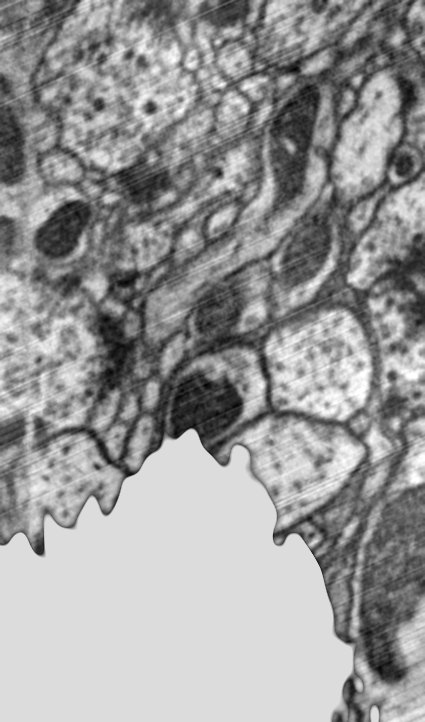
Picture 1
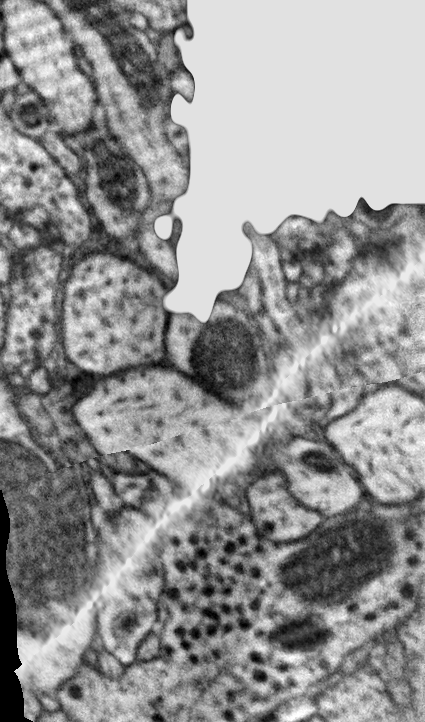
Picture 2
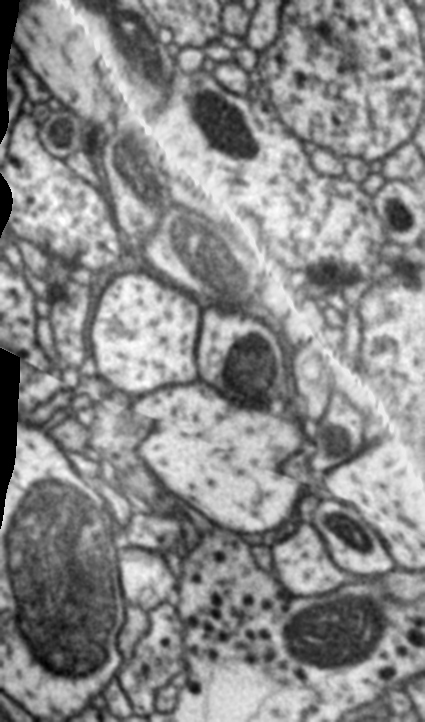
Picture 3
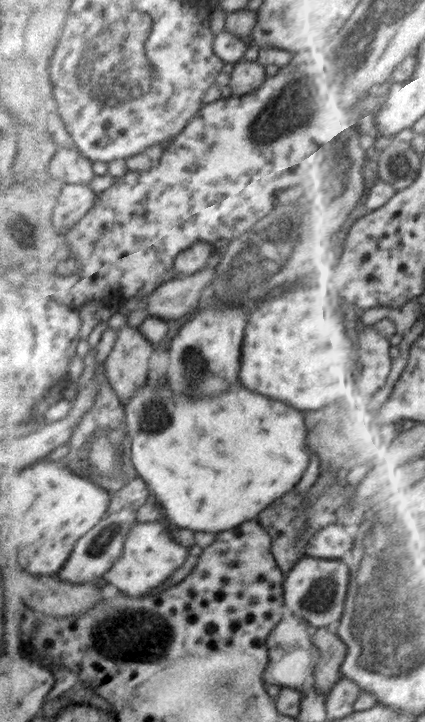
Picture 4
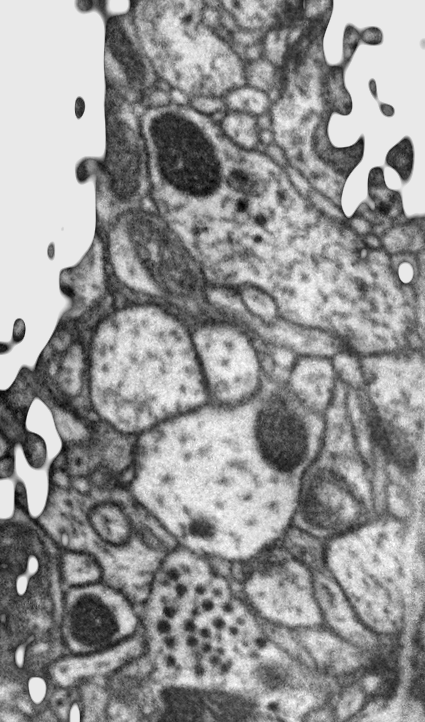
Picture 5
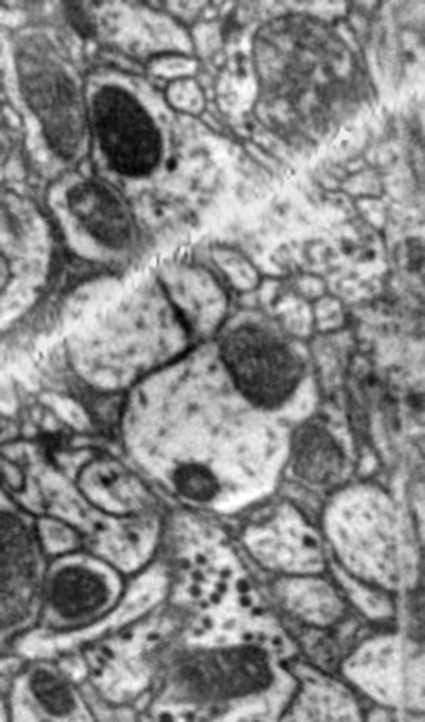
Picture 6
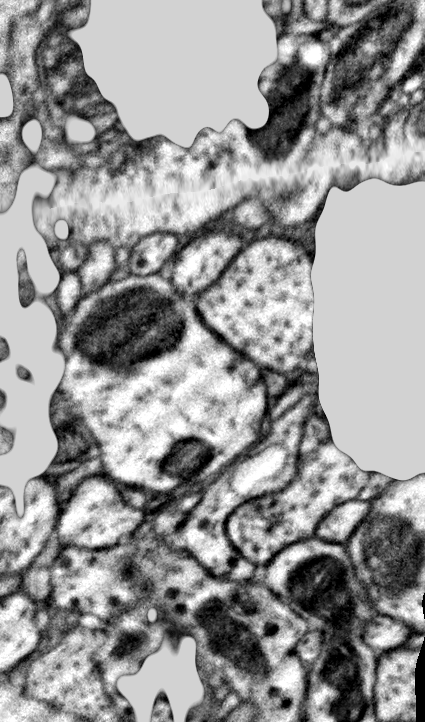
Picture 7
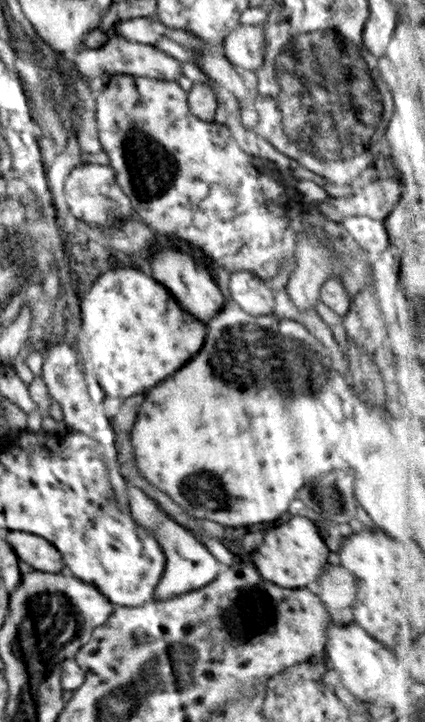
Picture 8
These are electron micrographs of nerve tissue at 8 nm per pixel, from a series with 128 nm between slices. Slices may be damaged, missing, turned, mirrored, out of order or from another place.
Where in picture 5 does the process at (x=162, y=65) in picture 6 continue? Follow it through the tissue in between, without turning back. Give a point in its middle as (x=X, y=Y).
(x=255, y=101)

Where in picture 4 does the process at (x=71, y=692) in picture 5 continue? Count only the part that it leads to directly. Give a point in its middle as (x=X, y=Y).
(x=339, y=701)

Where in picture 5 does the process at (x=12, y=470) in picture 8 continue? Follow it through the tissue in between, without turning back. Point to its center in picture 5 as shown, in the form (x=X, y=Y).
(x=65, y=514)

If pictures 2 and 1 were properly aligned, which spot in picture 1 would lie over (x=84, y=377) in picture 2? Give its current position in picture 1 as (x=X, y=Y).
(x=345, y=421)

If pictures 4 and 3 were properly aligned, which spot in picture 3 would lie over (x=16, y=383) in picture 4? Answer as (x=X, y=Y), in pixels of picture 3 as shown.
(x=418, y=365)

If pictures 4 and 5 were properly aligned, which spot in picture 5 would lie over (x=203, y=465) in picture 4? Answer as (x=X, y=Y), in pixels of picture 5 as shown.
(x=226, y=499)

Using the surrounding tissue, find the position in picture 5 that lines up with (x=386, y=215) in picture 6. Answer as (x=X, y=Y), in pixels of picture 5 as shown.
(x=420, y=272)

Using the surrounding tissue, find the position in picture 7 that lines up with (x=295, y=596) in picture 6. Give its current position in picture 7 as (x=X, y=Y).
(x=87, y=574)

